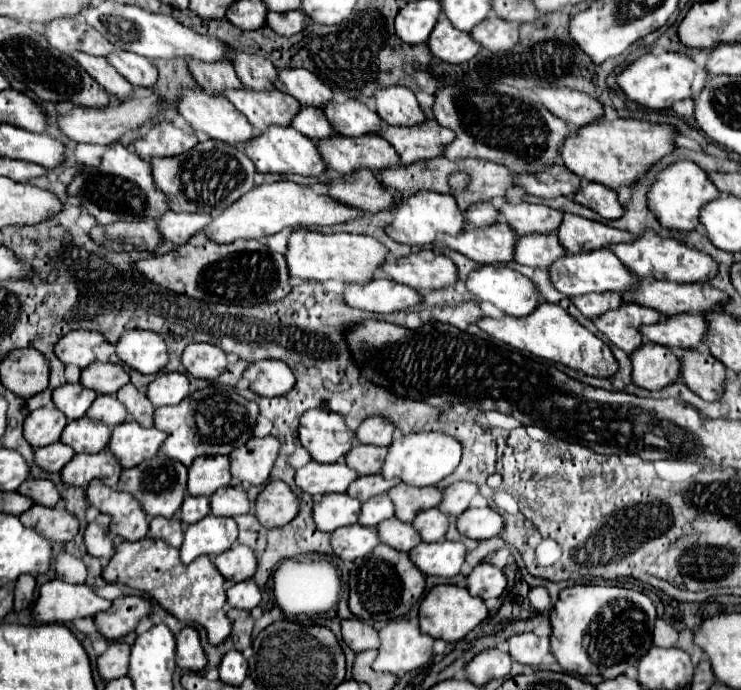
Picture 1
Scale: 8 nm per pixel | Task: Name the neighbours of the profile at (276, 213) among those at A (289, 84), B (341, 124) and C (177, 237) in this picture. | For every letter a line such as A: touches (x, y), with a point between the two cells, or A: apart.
A: apart
B: apart
C: touches (208, 223)

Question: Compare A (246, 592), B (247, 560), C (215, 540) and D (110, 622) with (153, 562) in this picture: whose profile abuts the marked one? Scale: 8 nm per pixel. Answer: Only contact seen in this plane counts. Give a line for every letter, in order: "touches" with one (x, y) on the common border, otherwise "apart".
A: touches (226, 597)
B: touches (220, 571)
C: touches (193, 559)
D: touches (143, 595)

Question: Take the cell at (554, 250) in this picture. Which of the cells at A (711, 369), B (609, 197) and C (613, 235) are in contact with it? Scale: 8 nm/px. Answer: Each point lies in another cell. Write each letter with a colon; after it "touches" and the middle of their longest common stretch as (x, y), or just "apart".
A: apart
B: apart
C: touches (559, 241)

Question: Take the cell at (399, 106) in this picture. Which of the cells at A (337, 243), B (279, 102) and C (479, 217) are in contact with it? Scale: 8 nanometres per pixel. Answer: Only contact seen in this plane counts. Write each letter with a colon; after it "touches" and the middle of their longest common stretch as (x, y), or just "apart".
A: apart
B: apart
C: apart

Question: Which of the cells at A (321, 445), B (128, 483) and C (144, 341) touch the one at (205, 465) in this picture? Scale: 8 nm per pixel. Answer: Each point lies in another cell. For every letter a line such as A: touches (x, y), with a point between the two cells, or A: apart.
A: apart
B: touches (187, 481)
C: apart

